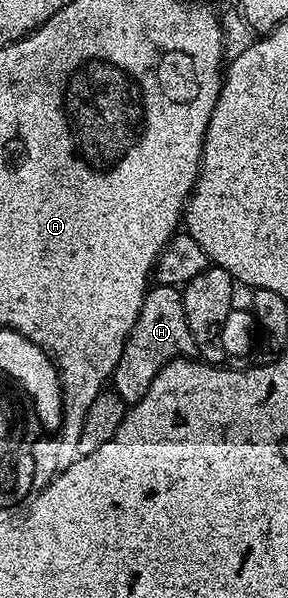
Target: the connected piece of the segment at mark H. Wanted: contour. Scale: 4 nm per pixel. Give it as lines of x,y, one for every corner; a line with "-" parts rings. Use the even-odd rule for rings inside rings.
151,285
144,296
140,316
122,349
120,360
114,369
112,389
128,404
141,400
148,392
152,380
174,358
193,355
196,343
184,316
182,291
177,286

